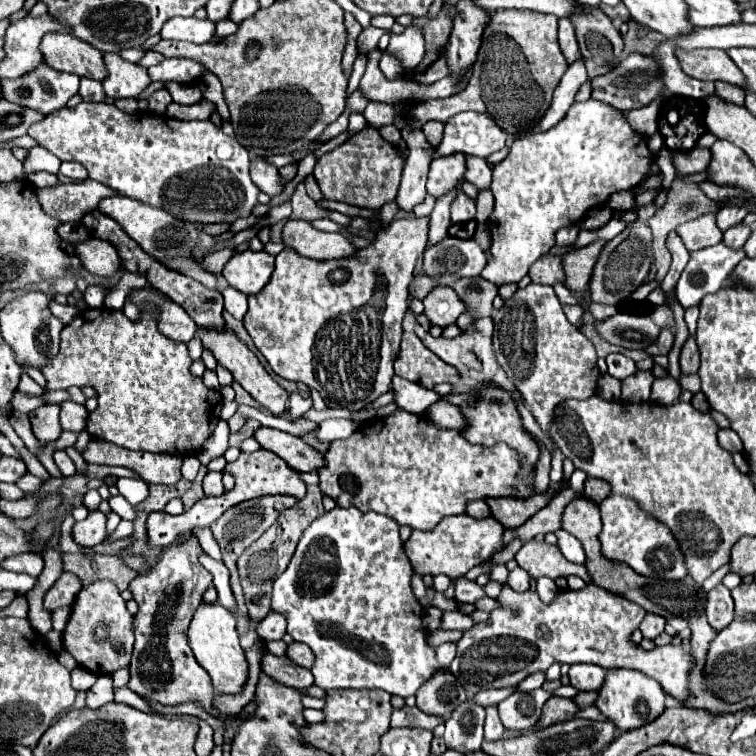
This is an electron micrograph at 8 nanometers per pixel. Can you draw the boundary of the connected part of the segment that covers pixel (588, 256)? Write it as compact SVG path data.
M598 240L598 242L584 246L584 248L576 248L576 250L562 254L566 288L576 298L580 298L580 304L584 302L584 294L586 294L586 288L590 282L590 274L592 274L592 268L594 268L594 262L596 262L596 256L598 256L602 244L604 244L604 240Z

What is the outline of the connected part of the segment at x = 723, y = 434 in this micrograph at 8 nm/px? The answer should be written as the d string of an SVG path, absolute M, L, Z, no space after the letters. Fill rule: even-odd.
M722 428L718 432L718 442L722 448L726 448L728 452L742 452L742 440L738 438L738 434L734 434L730 428Z

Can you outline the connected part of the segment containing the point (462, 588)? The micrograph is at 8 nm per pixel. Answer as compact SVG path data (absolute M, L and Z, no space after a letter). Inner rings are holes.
M464 576L454 580L454 590L456 590L456 600L458 600L458 602L474 604L478 598L484 596L484 590L482 590L474 580L468 580L468 578L464 578Z

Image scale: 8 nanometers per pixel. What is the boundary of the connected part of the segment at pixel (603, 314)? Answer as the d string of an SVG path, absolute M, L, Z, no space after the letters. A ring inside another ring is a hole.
M590 302L588 304L588 312L596 318L596 320L602 320L602 318L608 318L612 314L616 314L616 306L604 306L604 304L596 304L596 302Z

